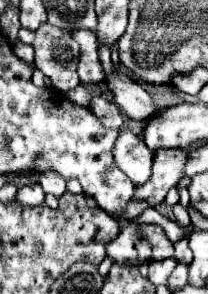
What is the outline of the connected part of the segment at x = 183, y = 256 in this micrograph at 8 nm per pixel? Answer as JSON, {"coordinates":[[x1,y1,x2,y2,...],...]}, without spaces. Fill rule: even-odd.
{"coordinates":[[188,235,182,237,180,241,176,241,176,243,174,243,174,249,176,249,174,259,176,259,178,263,190,265,190,261,192,261,192,251,190,251,190,247,188,247]]}

